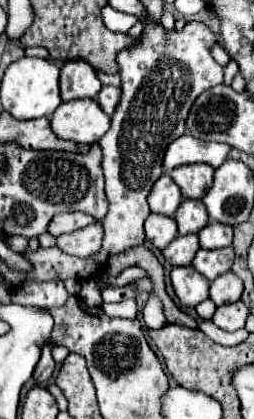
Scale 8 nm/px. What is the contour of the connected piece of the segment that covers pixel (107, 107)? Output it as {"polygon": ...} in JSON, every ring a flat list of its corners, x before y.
{"polygon":[[103,86,101,88,101,92,97,96,97,102,99,102,99,106,103,108,103,112,107,116,113,114,113,110,115,110,115,106,119,102,119,94,121,94,121,90,117,86]]}

